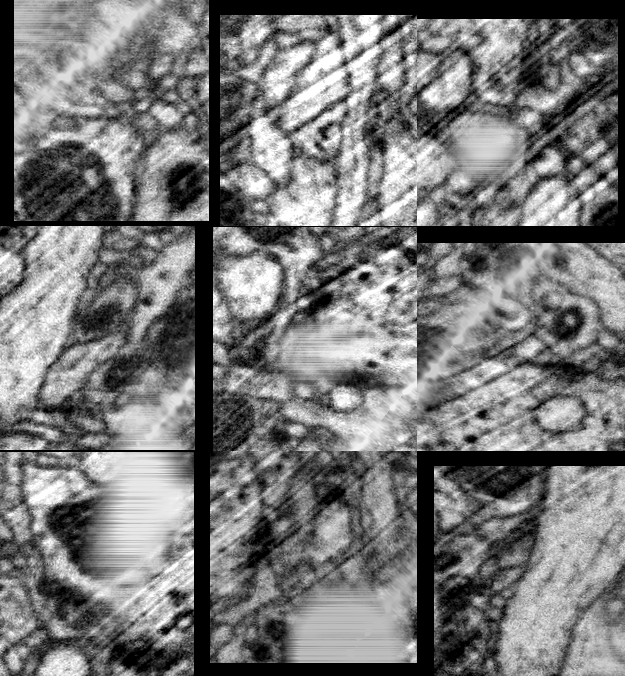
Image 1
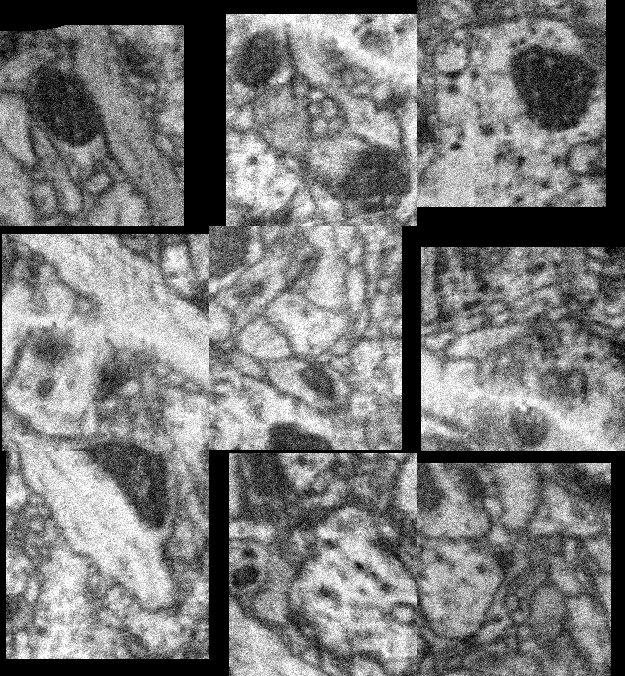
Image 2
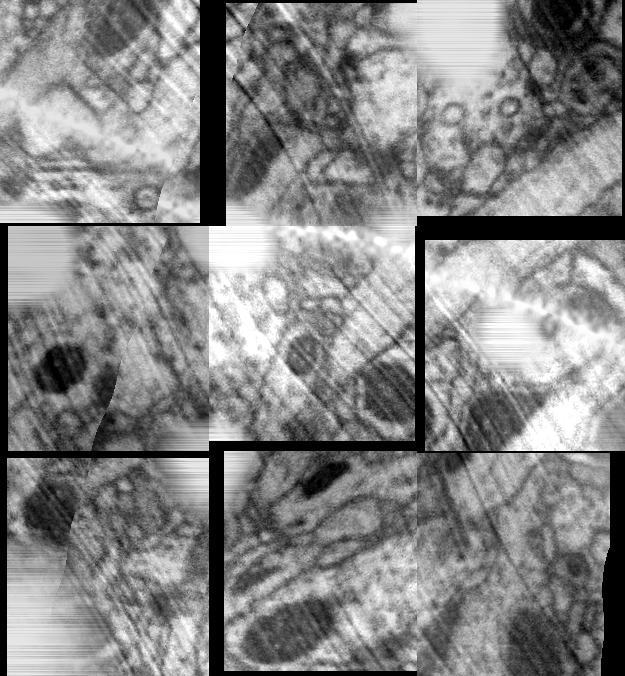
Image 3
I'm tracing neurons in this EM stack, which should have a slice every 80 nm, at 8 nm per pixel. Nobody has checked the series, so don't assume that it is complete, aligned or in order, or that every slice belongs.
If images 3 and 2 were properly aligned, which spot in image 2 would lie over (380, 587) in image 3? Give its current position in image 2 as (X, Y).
(215, 406)

